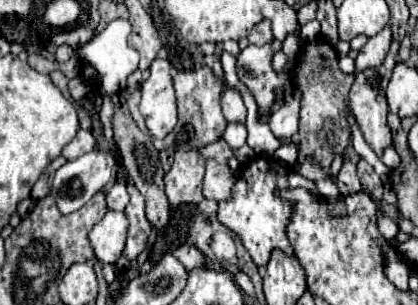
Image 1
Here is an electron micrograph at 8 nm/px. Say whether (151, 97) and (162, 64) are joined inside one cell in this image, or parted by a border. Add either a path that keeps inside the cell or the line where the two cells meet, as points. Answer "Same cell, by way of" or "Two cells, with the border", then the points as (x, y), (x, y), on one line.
Same cell, by way of (161, 81)

